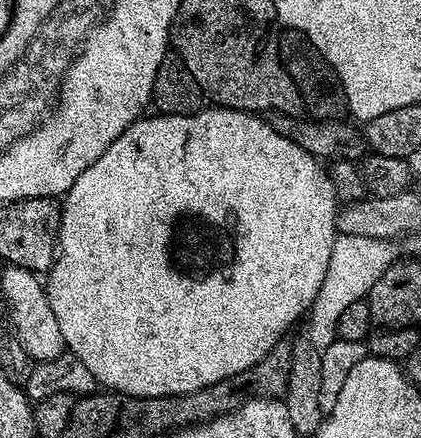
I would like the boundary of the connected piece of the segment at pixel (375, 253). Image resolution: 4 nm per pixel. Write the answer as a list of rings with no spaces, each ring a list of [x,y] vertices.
[[[338,235],[335,238],[332,257],[328,261],[328,273],[324,273],[324,285],[320,285],[320,293],[308,312],[310,328],[304,331],[304,335],[312,346],[321,349],[334,343],[338,338],[340,313],[344,313],[348,305],[369,296],[372,285],[376,285],[376,281],[380,281],[382,274],[396,261],[394,246],[388,239],[355,235]]]

